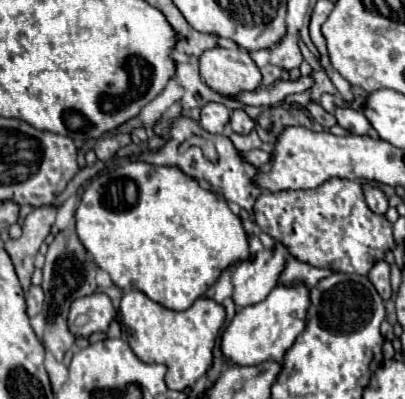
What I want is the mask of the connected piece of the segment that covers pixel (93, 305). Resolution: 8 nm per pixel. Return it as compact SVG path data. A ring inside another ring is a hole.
M99 292L73 302L69 314L69 328L73 334L81 334L83 338L87 338L93 332L107 332L109 324L115 318L117 318L117 308L113 306L111 298ZM81 314L89 316L89 320L83 326L81 326Z

